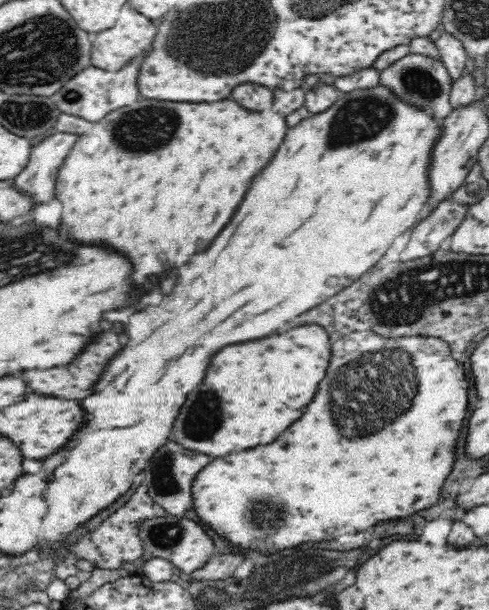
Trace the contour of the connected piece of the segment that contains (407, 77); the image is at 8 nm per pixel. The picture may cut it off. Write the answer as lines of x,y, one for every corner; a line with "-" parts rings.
410,53
380,73
378,85
388,88
400,101
430,114
436,122
442,122
453,111
449,101
453,84
442,62

